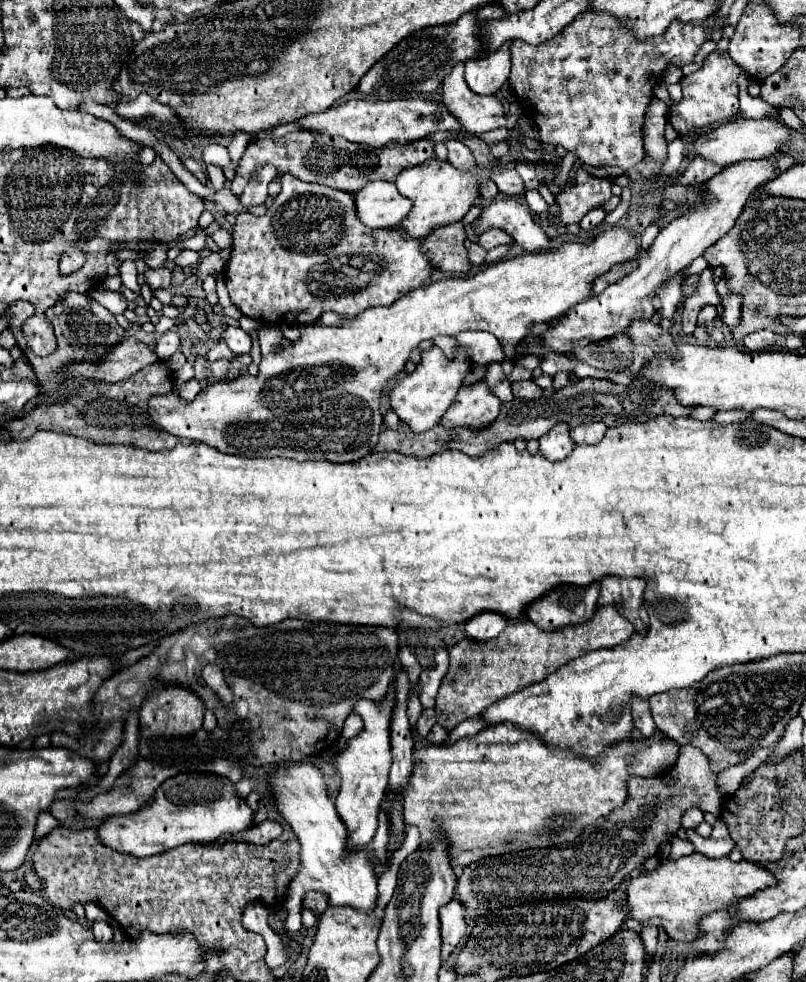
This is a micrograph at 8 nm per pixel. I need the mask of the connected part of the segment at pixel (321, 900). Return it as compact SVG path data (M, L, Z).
M310 891L304 895L304 907L312 909L314 915L322 915L324 909L328 907L328 897L326 893L318 893L318 891Z

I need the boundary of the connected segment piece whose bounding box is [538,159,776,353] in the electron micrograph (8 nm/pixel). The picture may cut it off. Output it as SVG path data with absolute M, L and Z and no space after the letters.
M772 159L764 161L742 161L726 167L722 173L714 175L706 187L714 193L714 205L706 205L706 209L688 209L688 213L672 219L664 225L654 241L654 245L640 255L640 265L636 271L620 279L618 283L608 285L602 295L590 297L574 307L570 307L558 321L548 323L548 331L538 339L546 349L554 349L554 353L570 353L576 347L586 347L588 343L598 343L608 339L610 335L624 331L636 319L650 319L652 307L650 297L664 281L690 265L696 257L700 257L710 245L714 245L738 219L748 195L764 181L776 177L776 167Z

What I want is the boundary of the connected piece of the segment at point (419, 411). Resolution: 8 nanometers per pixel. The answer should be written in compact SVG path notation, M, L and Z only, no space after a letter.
M438 347L426 349L420 355L420 363L416 365L414 373L400 377L396 381L396 385L392 387L392 391L388 395L390 407L400 417L400 421L406 423L414 433L428 431L434 425L438 425L438 421L442 419L442 415L446 413L446 409L450 407L450 403L454 401L454 395L458 393L464 375L470 369L472 369L470 359L468 359L468 355L466 355L466 351L462 347L458 349L458 357L454 361L446 359L444 353Z

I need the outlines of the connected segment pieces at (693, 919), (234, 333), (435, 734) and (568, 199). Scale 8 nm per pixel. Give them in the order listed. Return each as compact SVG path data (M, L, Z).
M702 853L686 855L678 861L662 859L658 869L640 871L626 885L626 907L630 919L642 925L662 927L674 941L694 941L698 937L698 921L726 905L734 905L738 899L754 895L758 889L766 889L776 883L776 877L750 861L730 861L728 857L710 859Z
M228 327L226 333L224 333L224 339L228 343L228 347L236 353L236 355L244 355L244 353L250 353L252 349L252 339L250 335L240 329L240 327Z
M435 723L428 733L426 739L430 743L440 744L446 741L448 737L448 731L444 729L440 724Z
M578 169L576 173L576 185L574 187L566 187L558 197L558 205L560 205L560 219L564 225L570 223L580 223L580 219L596 209L602 201L612 197L612 183L614 177L606 175L606 177L590 177L588 171Z

